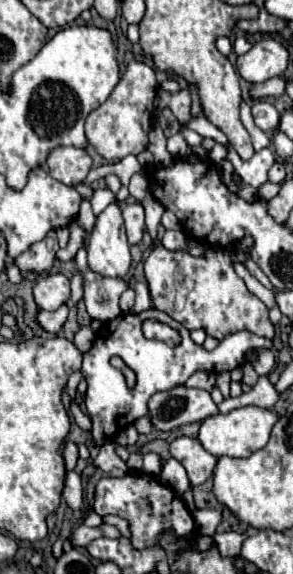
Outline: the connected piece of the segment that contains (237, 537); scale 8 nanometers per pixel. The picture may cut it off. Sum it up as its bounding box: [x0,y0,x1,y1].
[214,527,258,558]

